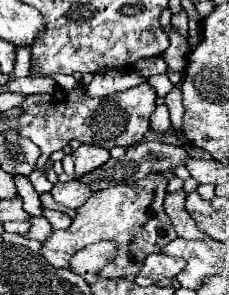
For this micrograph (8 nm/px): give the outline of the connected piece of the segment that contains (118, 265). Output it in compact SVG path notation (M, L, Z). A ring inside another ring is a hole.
M150 172L146 178L124 184L122 188L106 188L98 190L88 198L88 204L76 210L76 218L72 226L66 230L54 230L52 236L42 244L42 256L54 266L62 268L68 266L70 258L84 246L98 242L98 240L116 240L118 254L116 258L104 268L104 278L120 278L120 276L136 276L144 266L144 258L152 252L160 252L168 242L176 240L176 232L166 216L162 202L166 196L168 180L158 174Z

